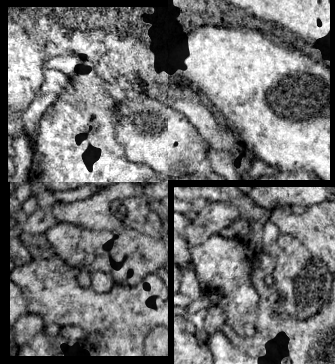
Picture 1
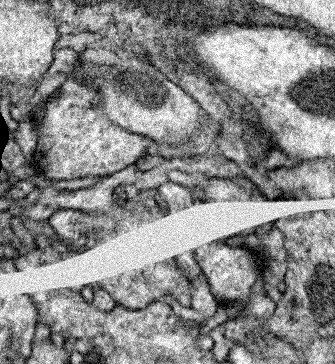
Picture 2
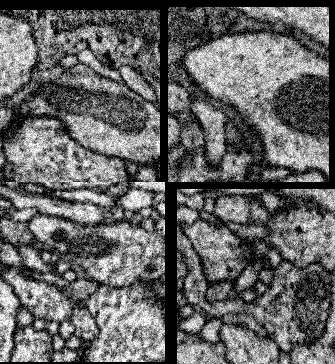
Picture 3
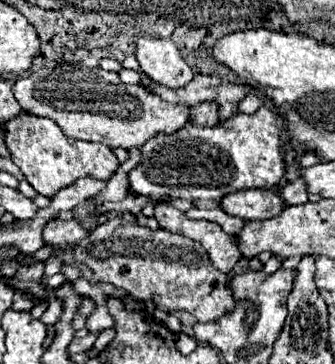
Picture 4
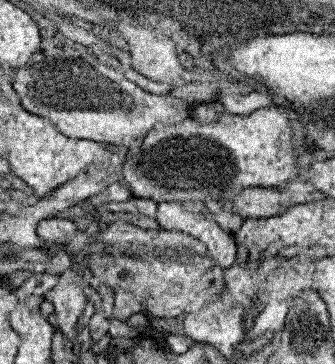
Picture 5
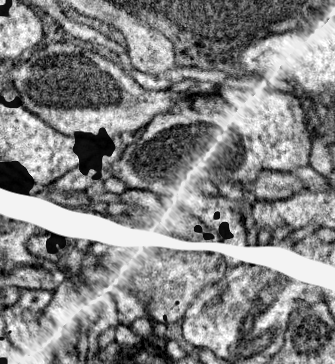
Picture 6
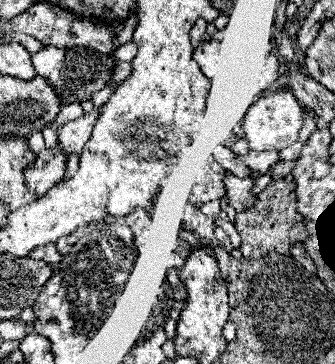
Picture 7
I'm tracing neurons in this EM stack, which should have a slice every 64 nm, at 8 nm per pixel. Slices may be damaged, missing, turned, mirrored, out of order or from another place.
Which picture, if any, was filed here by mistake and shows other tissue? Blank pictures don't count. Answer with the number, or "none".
7

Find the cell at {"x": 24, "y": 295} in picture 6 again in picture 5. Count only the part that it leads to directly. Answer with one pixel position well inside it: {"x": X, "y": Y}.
{"x": 31, "y": 294}

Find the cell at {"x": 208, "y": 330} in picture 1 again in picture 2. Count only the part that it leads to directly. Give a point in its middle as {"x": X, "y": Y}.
{"x": 235, "y": 329}

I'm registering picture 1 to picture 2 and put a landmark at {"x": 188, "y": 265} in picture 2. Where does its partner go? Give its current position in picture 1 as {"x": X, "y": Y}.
{"x": 178, "y": 252}

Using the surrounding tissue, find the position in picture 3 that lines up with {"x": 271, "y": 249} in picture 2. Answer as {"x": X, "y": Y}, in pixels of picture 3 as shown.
{"x": 265, "y": 243}

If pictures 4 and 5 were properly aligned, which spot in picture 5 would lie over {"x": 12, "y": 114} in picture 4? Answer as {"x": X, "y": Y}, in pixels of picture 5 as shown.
{"x": 13, "y": 114}

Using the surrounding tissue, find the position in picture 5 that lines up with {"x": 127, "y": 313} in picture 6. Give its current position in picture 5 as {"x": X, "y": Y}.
{"x": 123, "y": 308}

